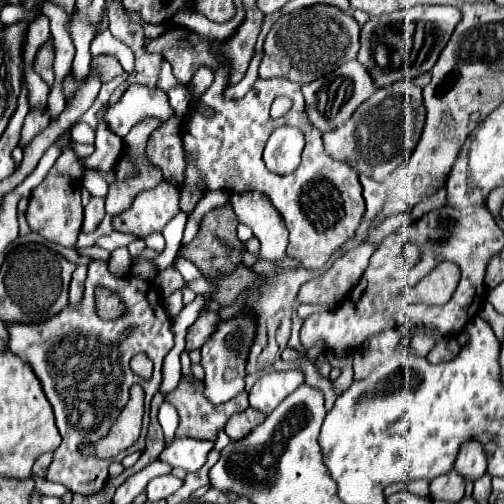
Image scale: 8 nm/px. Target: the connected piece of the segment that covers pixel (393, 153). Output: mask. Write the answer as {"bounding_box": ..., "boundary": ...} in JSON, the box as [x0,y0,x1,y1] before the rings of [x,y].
{"bounding_box":[324,79,424,181],"boundary":[[[404,79],[392,83],[388,87],[376,89],[376,93],[364,101],[350,121],[330,133],[326,133],[324,147],[326,153],[342,163],[348,163],[362,175],[370,179],[384,181],[396,167],[406,165],[416,143],[420,141],[424,129],[424,103],[422,103],[422,89],[412,81]]]}

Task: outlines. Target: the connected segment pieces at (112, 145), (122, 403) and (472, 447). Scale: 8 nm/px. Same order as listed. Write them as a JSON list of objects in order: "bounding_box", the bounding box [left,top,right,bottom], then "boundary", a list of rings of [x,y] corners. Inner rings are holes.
[{"bounding_box":[84,109,122,171],"boundary":[[[102,109],[98,113],[98,127],[96,127],[96,151],[84,159],[84,165],[88,169],[98,169],[98,171],[114,171],[114,165],[122,153],[122,141],[120,137],[116,137],[104,123],[104,113],[106,109]]]},{"bounding_box":[6,261,174,495],"boundary":[[[92,261],[88,265],[88,277],[84,283],[84,297],[80,307],[66,307],[64,311],[60,311],[60,315],[54,315],[52,319],[46,319],[44,323],[38,325],[6,323],[8,349],[18,357],[22,357],[26,363],[30,363],[32,371],[38,375],[44,393],[54,407],[56,427],[62,437],[62,443],[54,451],[54,459],[46,469],[44,475],[46,481],[62,483],[70,493],[94,495],[106,485],[108,467],[112,461],[122,461],[124,455],[144,449],[150,399],[160,391],[162,363],[168,351],[174,347],[174,335],[170,327],[172,321],[166,315],[162,297],[158,295],[154,285],[134,275],[118,279],[108,271],[108,263],[104,261]],[[98,285],[114,293],[120,293],[124,305],[128,307],[128,315],[116,321],[102,321],[96,315],[96,303],[94,303],[94,289]],[[92,341],[94,345],[88,347],[88,343]],[[138,353],[144,353],[154,363],[154,373],[150,381],[136,377],[130,369],[130,359]],[[132,385],[140,385],[146,393],[140,439],[124,455],[116,459],[98,459],[82,455],[80,445],[96,443],[108,435],[110,427],[116,423],[120,411],[126,407],[130,399]]]},{"bounding_box":[454,439,486,479],"boundary":[[[468,439],[464,447],[460,447],[454,469],[466,477],[466,479],[478,479],[486,473],[486,459],[484,459],[484,449],[476,439]]]}]

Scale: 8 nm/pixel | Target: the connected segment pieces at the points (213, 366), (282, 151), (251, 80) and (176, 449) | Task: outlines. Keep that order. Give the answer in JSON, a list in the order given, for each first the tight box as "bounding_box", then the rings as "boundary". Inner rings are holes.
[{"bounding_box":[202,315,256,405],"boundary":[[[248,315],[236,317],[232,321],[220,321],[218,331],[202,347],[202,367],[206,371],[204,397],[208,397],[208,401],[220,405],[220,403],[234,399],[238,393],[244,391],[244,379],[246,379],[244,363],[248,357],[248,349],[252,345],[254,329],[256,329],[256,323],[252,323],[252,319]]]},{"bounding_box":[264,127,304,175],"boundary":[[[278,127],[264,149],[264,163],[272,173],[286,175],[300,165],[304,135],[296,127]]]},{"bounding_box":[224,51,263,99],"boundary":[[[263,51],[254,54],[244,78],[235,86],[231,85],[226,88],[226,91],[224,92],[225,99],[241,98],[252,88],[252,85],[254,85],[256,79],[258,78],[258,68],[262,57]]]},{"bounding_box":[160,439,214,473],"boundary":[[[174,439],[162,453],[160,461],[170,463],[172,467],[180,467],[186,473],[196,473],[208,459],[214,443],[204,443],[198,439]]]}]

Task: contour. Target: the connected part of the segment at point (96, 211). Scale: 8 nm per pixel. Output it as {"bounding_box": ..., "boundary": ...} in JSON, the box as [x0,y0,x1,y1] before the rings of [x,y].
{"bounding_box":[84,197,104,231],"boundary":[[[92,197],[90,203],[84,207],[84,231],[94,231],[104,217],[104,197]]]}

